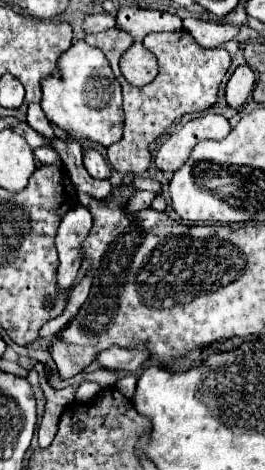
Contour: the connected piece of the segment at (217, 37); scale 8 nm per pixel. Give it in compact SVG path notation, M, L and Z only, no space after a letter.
M185 18L183 26L191 32L191 36L201 46L207 46L207 48L221 46L239 34L239 26L235 24L215 24L215 22L203 22L197 18Z

